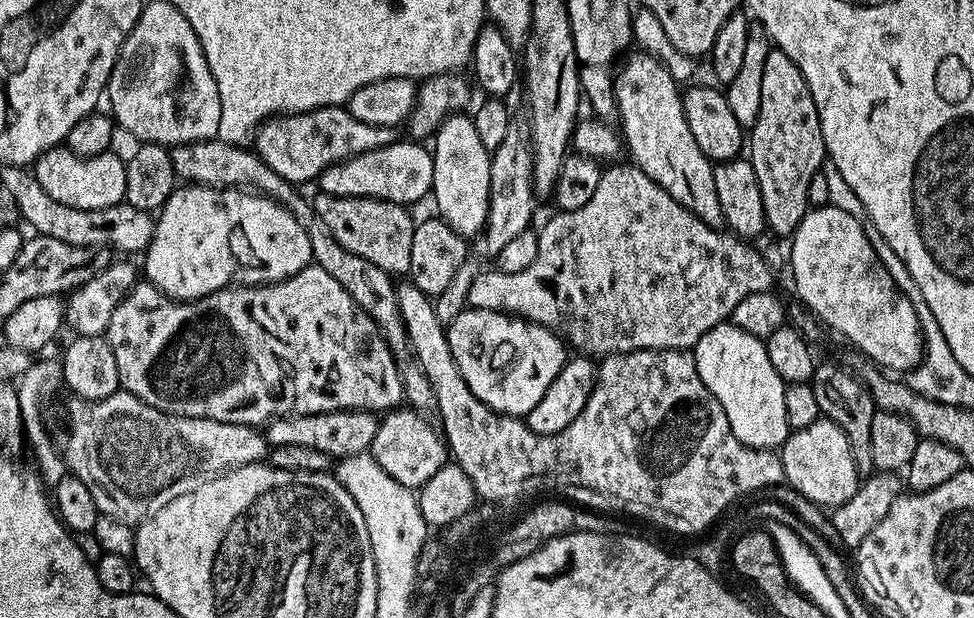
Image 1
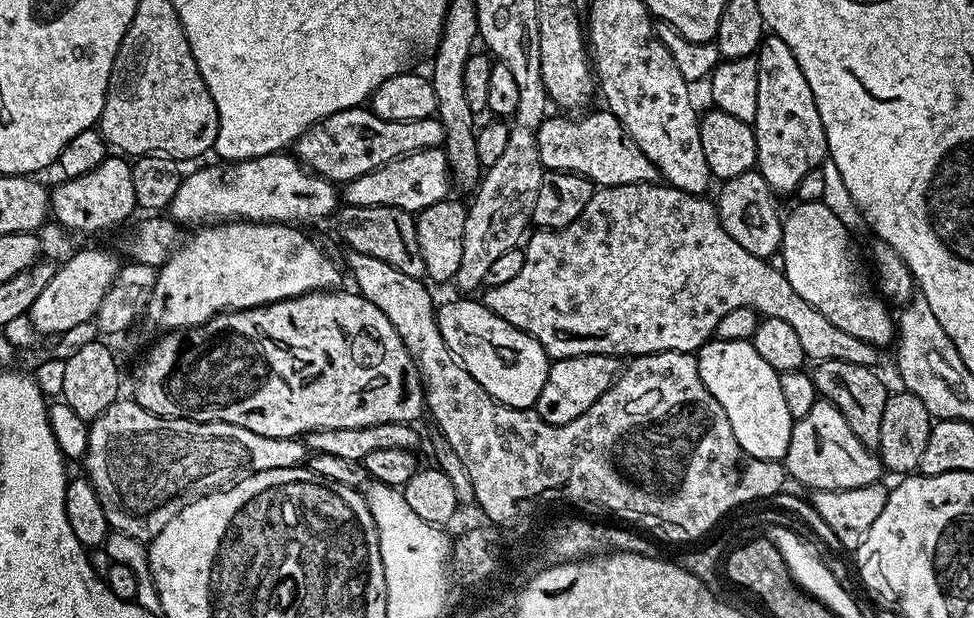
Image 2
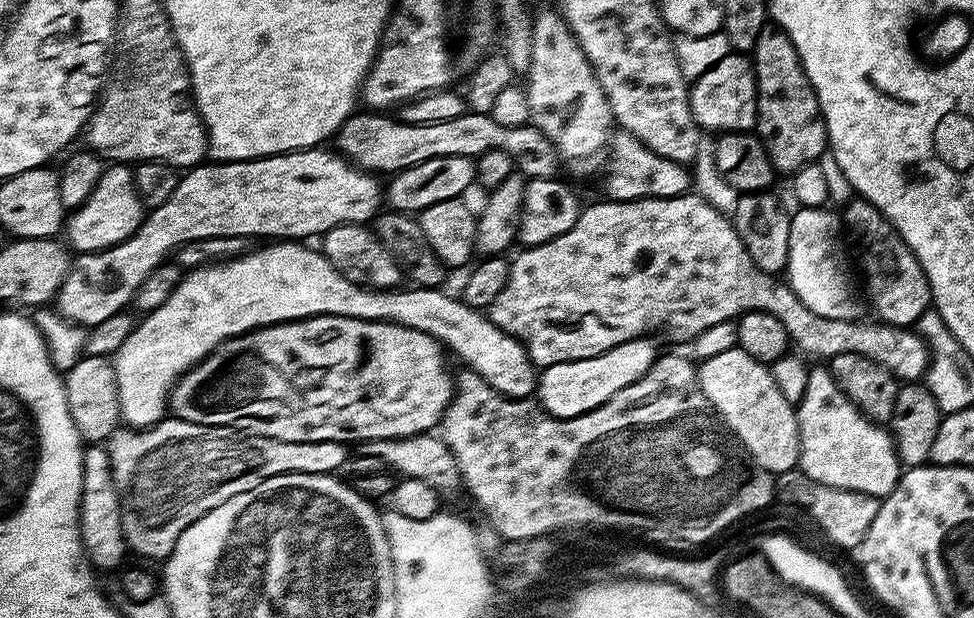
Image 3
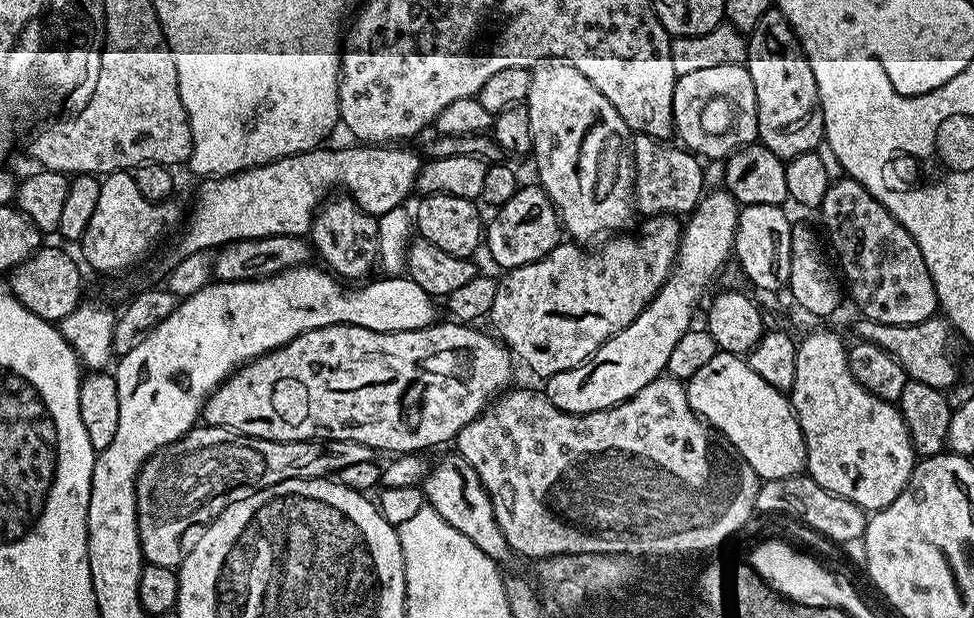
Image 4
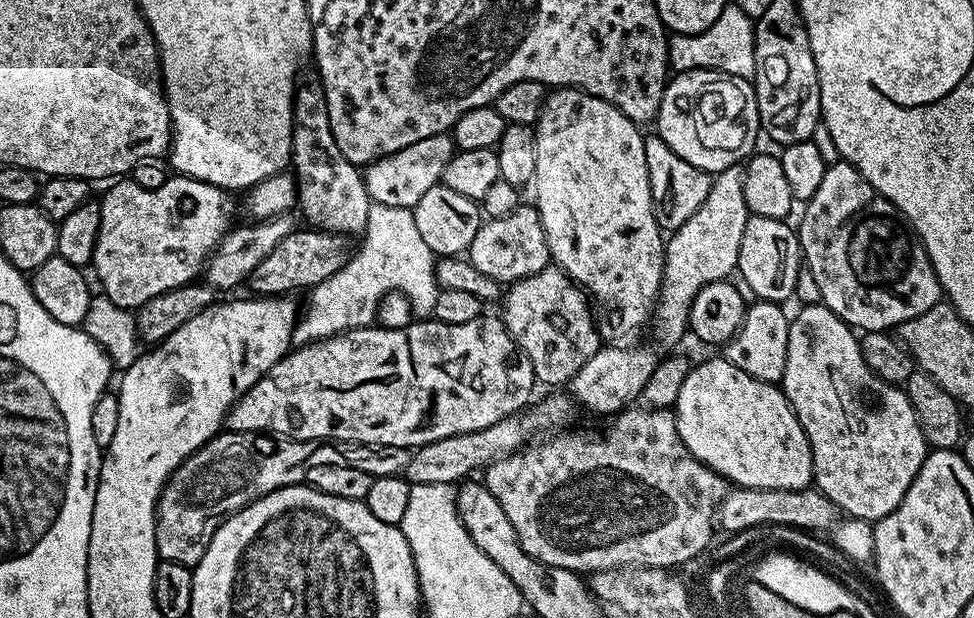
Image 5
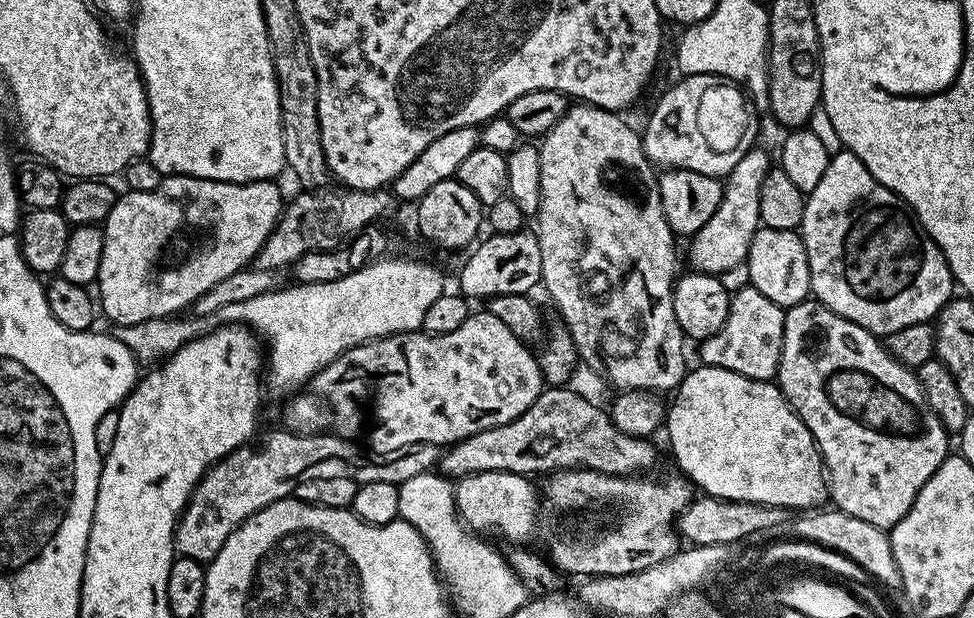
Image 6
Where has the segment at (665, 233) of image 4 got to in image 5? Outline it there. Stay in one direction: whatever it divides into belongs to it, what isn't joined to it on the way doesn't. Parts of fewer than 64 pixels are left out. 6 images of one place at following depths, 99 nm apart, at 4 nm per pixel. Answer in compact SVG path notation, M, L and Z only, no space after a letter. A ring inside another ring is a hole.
M549 266L538 274L530 274L526 278L517 280L503 293L503 304L502 319L506 330L514 338L517 346L526 354L526 358L530 358L530 366L541 385L567 385L574 378L574 374L578 374L582 370L584 363L602 347L602 337L598 331L597 321L594 319L594 308L589 297L580 285L575 284L558 267Z

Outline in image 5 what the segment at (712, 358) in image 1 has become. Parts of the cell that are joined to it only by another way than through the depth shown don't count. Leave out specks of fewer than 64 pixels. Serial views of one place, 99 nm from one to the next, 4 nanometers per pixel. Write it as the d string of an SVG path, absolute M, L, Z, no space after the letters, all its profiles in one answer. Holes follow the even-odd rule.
M726 358L708 360L689 371L686 382L682 382L682 390L678 390L674 415L680 441L688 452L733 485L798 490L813 483L812 451L783 391L775 383L746 374L746 370L734 366Z

